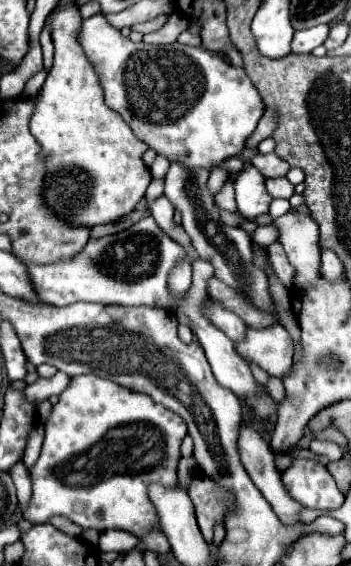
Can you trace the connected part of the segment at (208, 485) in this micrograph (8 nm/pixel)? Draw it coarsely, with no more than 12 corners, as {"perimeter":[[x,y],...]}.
{"perimeter":[[200,471],[188,495],[198,527],[212,541],[224,519],[230,495]]}

